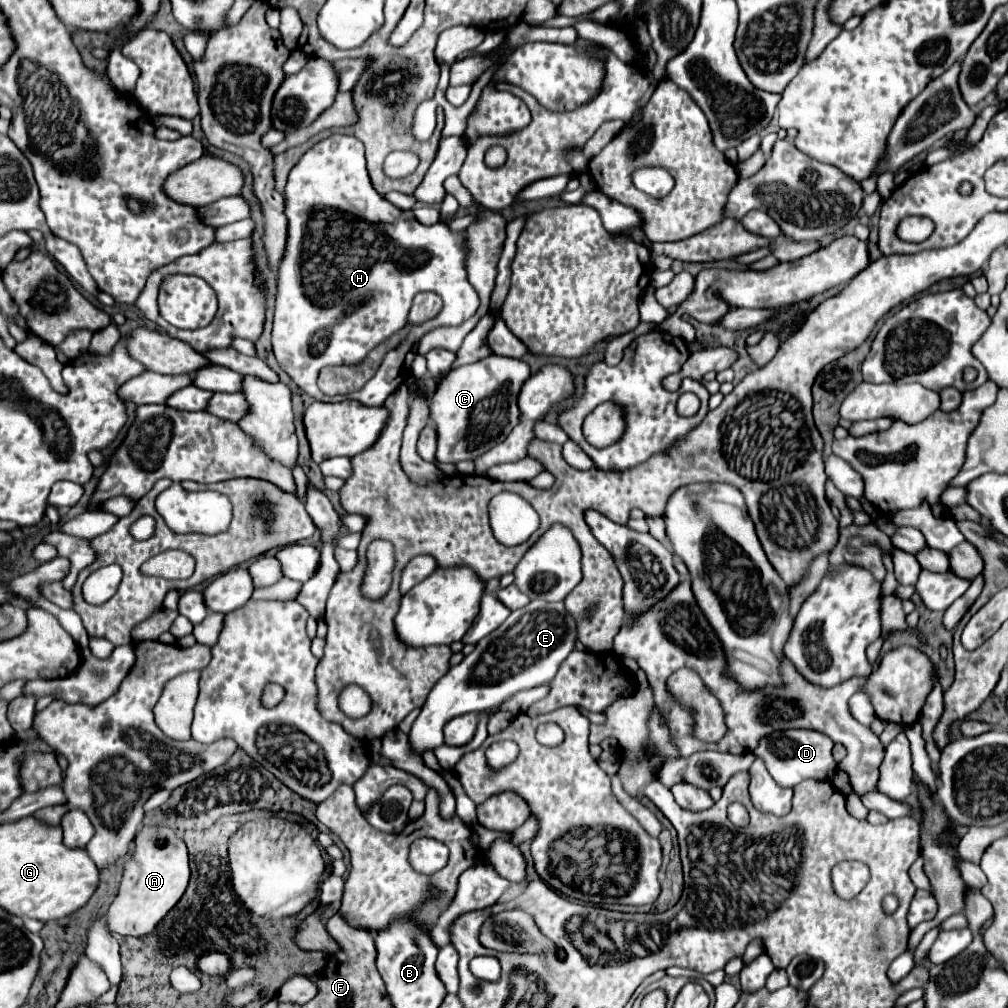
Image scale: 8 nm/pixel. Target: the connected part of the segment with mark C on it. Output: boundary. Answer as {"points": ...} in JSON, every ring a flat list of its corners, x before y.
{"points":[[498,354,452,370,438,384,430,400,430,418,438,428,436,462,458,464,460,460,474,460,506,440,510,430,518,424,516,396,528,376,530,366,524,360]]}

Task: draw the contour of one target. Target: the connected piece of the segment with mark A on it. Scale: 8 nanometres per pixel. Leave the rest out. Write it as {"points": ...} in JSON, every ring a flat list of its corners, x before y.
{"points":[[144,826,136,836,132,858,124,866,124,878,116,900,108,910,108,928,122,936,148,936,158,928,158,922,182,900,190,884,190,862,184,840,170,828]]}

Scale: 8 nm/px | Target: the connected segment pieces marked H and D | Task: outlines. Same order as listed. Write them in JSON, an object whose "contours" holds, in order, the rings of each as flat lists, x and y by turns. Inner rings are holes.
{"contours":[[[332,134,330,138,314,144,304,158,290,170,284,186,288,240,282,262,278,266,278,296,272,330,272,350,280,368,298,384,300,390,322,402,338,402,344,396,326,396,318,390,318,372,324,366,354,366,360,364,378,344,398,332,406,320,412,300,420,292,434,292,444,300,444,310,422,326,414,326,408,340,408,358,402,358,402,368,394,360,394,354,384,358,380,366,380,386,366,386,354,392,352,398,364,406,382,406,386,402,384,388,390,390,392,382,398,384,398,372,410,374,410,364,418,354,418,342,422,334,438,326,458,326,472,318,480,306,476,290,466,278,466,230,452,232,446,222,434,226,420,224,410,210,400,210,382,198,370,184,364,160,364,146,358,138,346,134],[392,368,394,378,384,376]],[[782,730,762,738,754,754,766,762,768,772,780,786,792,788,794,784,808,778,820,780,830,776,830,768,834,768,832,746,834,746,832,738,828,738,826,734,818,734,816,730]]]}

